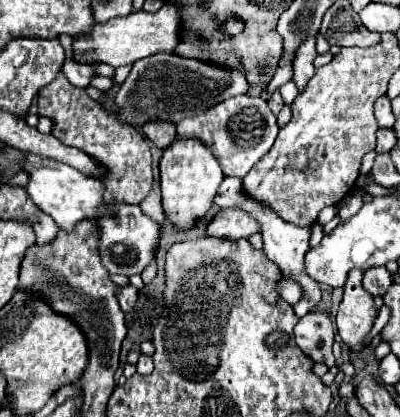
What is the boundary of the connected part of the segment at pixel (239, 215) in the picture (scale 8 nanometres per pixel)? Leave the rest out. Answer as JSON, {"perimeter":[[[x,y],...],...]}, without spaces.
{"perimeter":[[[220,209],[216,217],[206,225],[204,233],[208,237],[224,237],[224,239],[246,239],[252,233],[258,233],[258,225],[254,219],[244,215],[242,211]]]}

